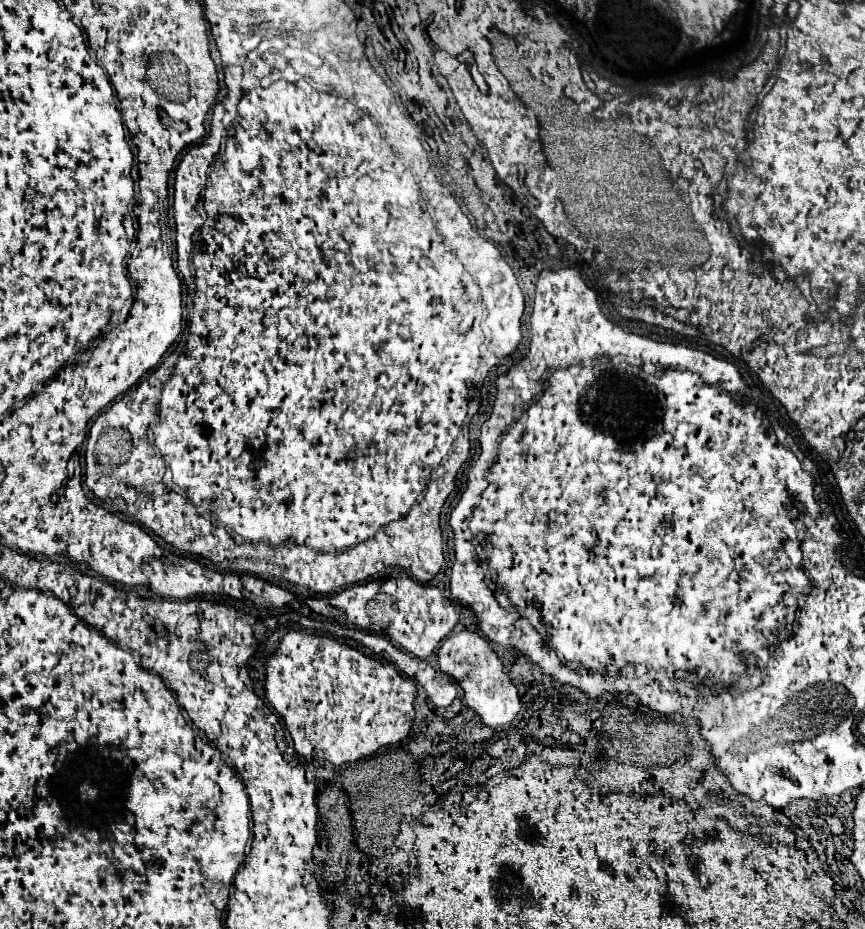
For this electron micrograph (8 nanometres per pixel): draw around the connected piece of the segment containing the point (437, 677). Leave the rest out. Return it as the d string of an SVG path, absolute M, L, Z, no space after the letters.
M419 660L419 674L415 676L415 682L423 686L435 706L449 706L453 698L457 696L455 684L451 678L443 672L435 672L433 666Z

